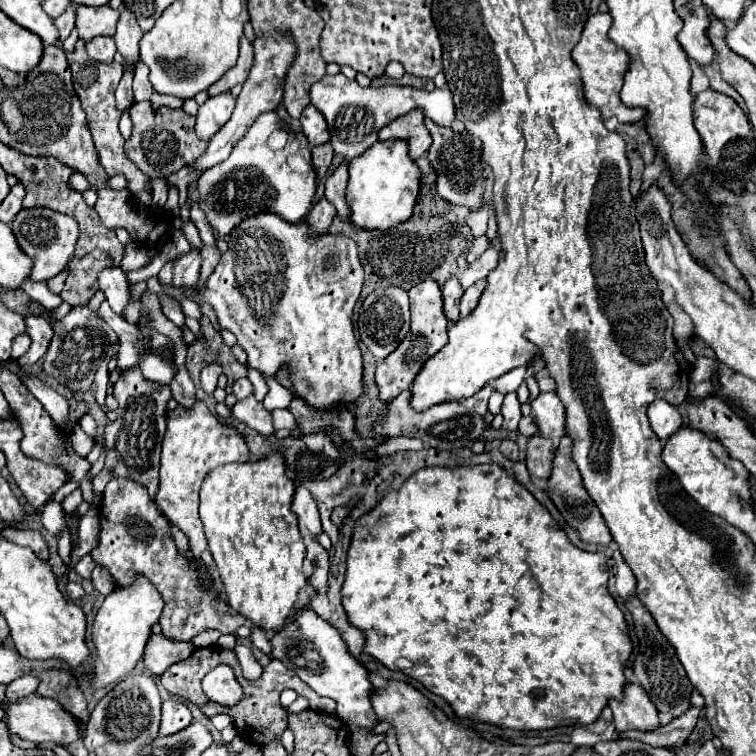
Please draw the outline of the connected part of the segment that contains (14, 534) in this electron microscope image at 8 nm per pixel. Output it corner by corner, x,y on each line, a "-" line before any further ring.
8,525
2,529
2,535
4,539
16,543
16,545
24,545
24,547
30,547
40,559
48,561
48,545
42,537
40,531
34,531
30,527
14,527
14,525

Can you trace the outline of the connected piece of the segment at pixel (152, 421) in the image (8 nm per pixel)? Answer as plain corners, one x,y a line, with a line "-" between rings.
134,367
120,373
120,379
114,383
112,395
118,401
116,419
104,427
102,443
106,447
106,461
104,469
92,479
92,485
96,485
96,493
100,495
106,483
114,477
128,477
144,485
148,489
150,499
154,499
158,491
160,453
162,439
166,433
166,403
170,399
170,389
146,381
140,375
138,367

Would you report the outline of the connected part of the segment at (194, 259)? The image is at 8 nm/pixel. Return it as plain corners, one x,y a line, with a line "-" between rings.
192,247
180,259
168,261
160,269
158,279
160,279
160,283
168,283
168,285
174,285
174,287
194,287
200,279
200,265
202,265
200,249

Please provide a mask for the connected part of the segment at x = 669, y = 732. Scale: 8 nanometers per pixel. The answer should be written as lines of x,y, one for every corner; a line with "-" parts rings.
690,707
682,717
674,719
672,723
662,725
662,727
658,727
654,731
646,731
646,733
630,731
630,733
624,733
620,737
622,739
638,739
638,741
642,741
642,743
646,743
650,747
666,747
666,749
674,747
674,749
678,749
678,747
682,747
686,743
688,735
692,733
692,729
694,729
694,725
698,721
698,713
700,713
700,709

